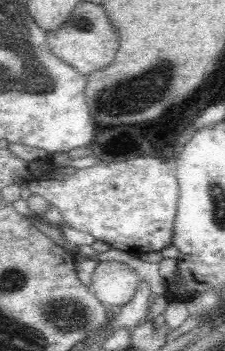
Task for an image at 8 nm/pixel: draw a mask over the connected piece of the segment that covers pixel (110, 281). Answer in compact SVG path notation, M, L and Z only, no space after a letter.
M106 260L94 268L90 290L102 306L118 310L134 298L140 282L142 276L138 276L132 266L118 260Z

